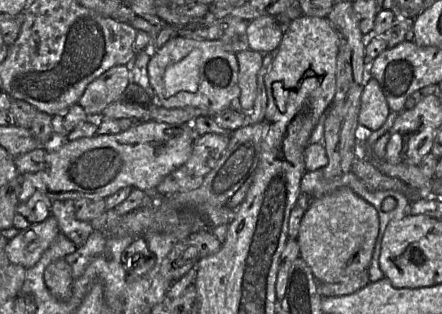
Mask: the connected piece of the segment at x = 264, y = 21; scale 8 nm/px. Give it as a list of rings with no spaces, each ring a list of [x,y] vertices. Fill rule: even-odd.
[[[262,16],[250,21],[246,33],[249,49],[264,54],[275,52],[282,40],[284,28],[273,16]]]

